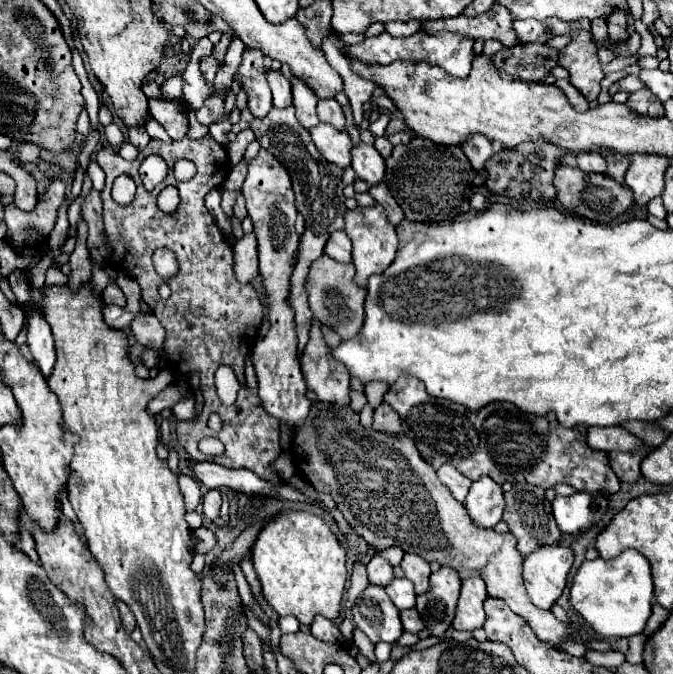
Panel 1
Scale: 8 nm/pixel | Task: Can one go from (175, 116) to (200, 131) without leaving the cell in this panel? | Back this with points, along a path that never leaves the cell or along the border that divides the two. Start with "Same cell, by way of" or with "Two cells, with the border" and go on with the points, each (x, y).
Two cells, with the border (187, 111), (190, 122), (187, 137)

